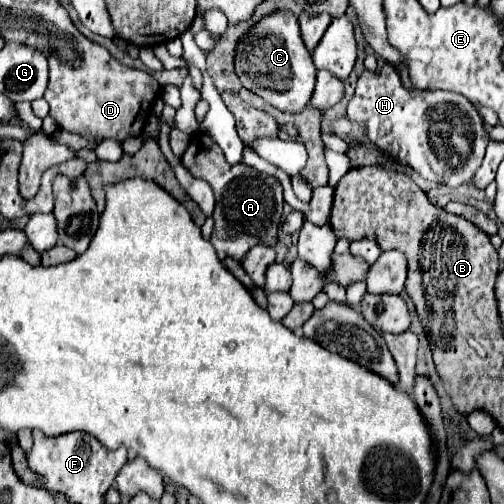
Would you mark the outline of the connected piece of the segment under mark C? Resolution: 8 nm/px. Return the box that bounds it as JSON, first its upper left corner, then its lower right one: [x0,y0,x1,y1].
[235,10,315,112]

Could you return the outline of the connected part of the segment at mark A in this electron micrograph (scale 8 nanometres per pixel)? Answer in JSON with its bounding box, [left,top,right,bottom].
[181,132,283,260]

